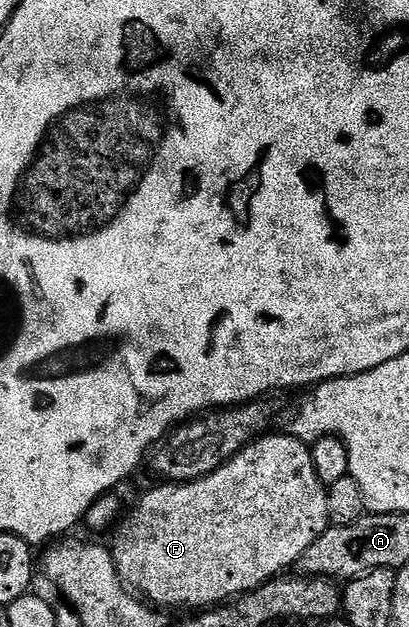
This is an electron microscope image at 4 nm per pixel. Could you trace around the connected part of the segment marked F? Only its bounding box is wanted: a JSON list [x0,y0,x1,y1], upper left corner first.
[111,432,330,611]

